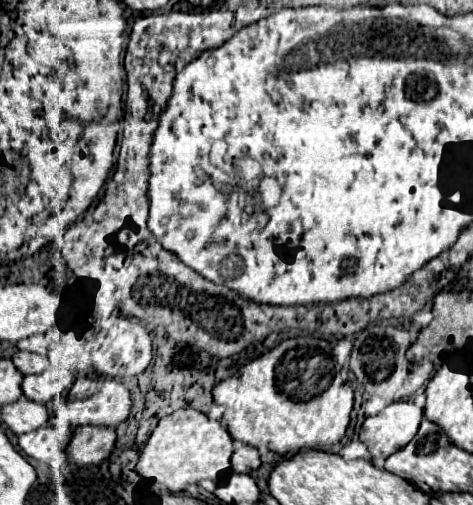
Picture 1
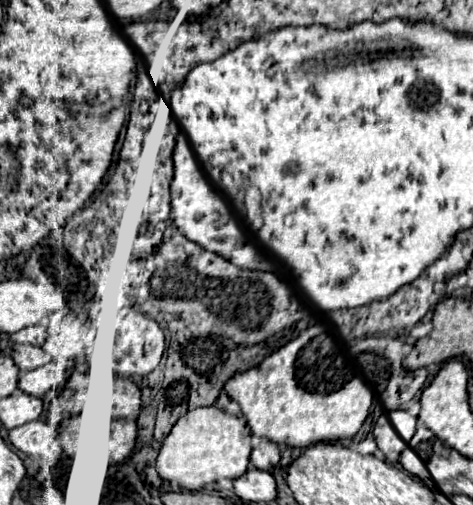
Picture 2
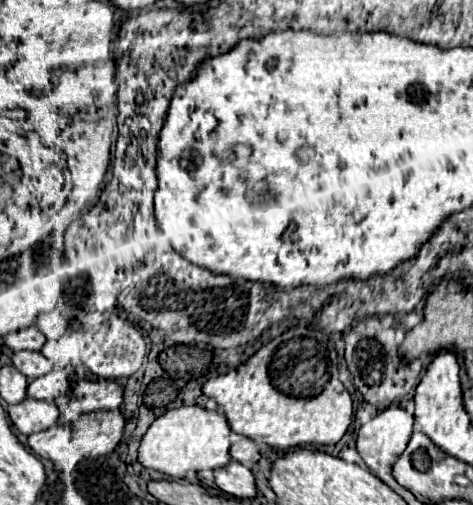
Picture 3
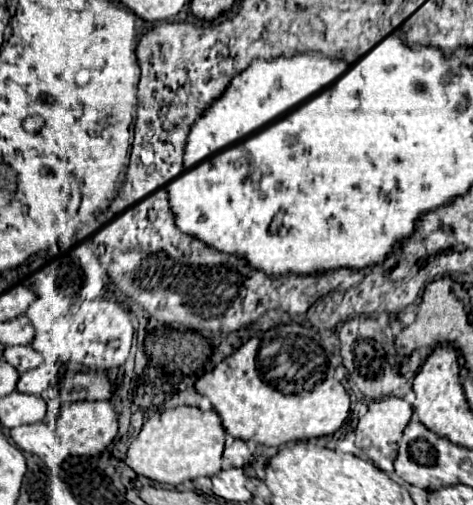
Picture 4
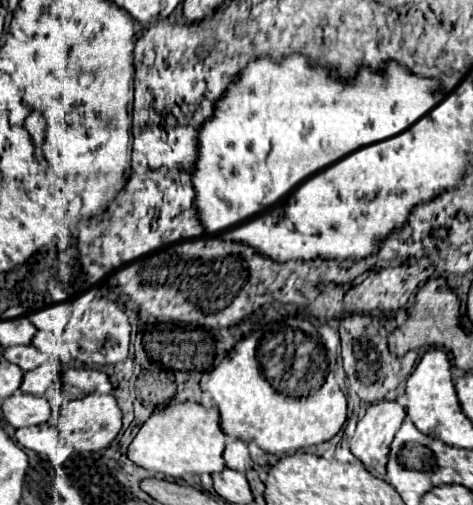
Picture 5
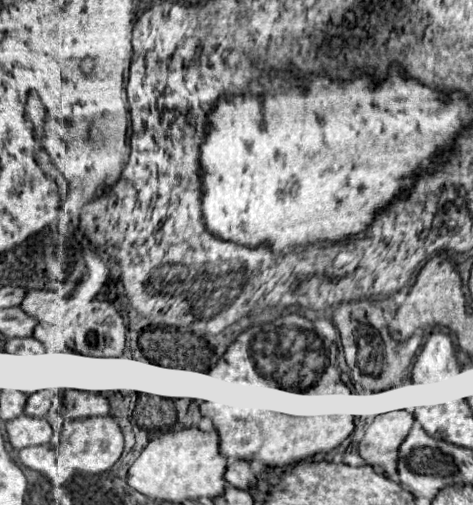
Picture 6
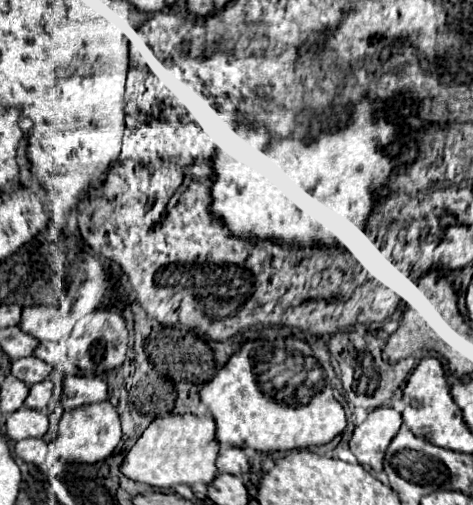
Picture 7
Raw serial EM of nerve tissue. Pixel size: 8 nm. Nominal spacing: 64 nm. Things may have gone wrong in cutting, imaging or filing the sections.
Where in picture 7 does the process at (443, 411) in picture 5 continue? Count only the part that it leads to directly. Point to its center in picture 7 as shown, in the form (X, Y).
(430, 411)

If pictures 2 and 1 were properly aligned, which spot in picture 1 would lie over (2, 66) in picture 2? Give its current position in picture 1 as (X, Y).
(6, 78)

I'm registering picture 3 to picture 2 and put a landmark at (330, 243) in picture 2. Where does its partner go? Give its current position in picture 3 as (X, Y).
(348, 221)

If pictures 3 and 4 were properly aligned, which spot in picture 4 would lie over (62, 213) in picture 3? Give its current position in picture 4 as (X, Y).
(68, 224)

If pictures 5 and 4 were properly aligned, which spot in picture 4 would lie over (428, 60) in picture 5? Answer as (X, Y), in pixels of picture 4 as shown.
(419, 42)

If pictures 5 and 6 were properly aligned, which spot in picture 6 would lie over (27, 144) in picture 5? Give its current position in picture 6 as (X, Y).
(29, 132)

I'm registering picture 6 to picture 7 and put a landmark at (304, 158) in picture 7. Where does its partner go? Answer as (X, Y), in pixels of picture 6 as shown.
(293, 150)

